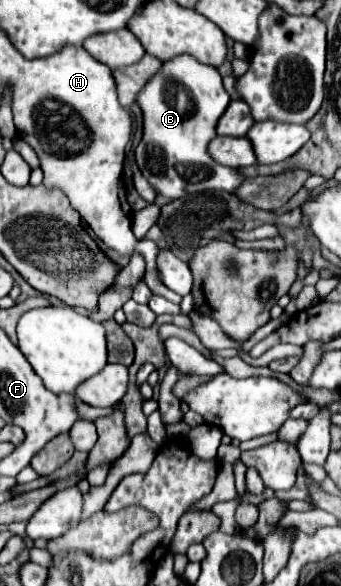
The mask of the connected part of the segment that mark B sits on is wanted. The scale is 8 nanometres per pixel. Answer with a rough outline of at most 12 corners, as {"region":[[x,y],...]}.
{"region":[[163,61],[137,95],[135,161],[157,193],[235,191],[207,153],[231,97],[215,67]]}

